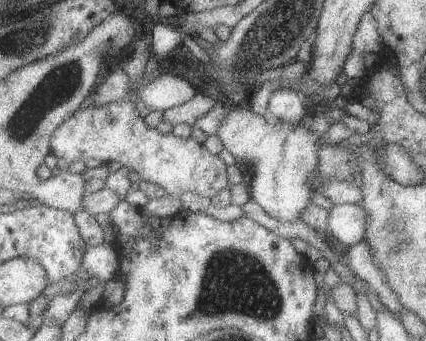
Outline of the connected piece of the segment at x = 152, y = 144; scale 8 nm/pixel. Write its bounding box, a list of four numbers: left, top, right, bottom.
[52,100,230,199]

